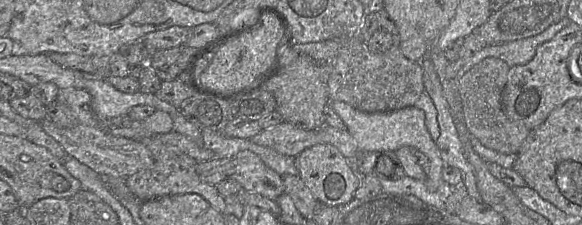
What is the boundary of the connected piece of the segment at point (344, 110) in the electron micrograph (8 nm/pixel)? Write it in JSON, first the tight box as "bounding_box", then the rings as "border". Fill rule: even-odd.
{"bounding_box":[330,101,448,197],"border":[[[333,101],[330,103],[335,112],[343,120],[346,130],[357,142],[358,150],[364,151],[395,151],[402,146],[409,146],[414,150],[424,153],[430,162],[430,172],[426,177],[425,184],[429,191],[435,193],[446,193],[448,197],[448,185],[442,176],[444,162],[440,151],[432,139],[426,124],[425,114],[415,106],[387,112],[363,112],[355,109],[351,105],[342,101]]]}

